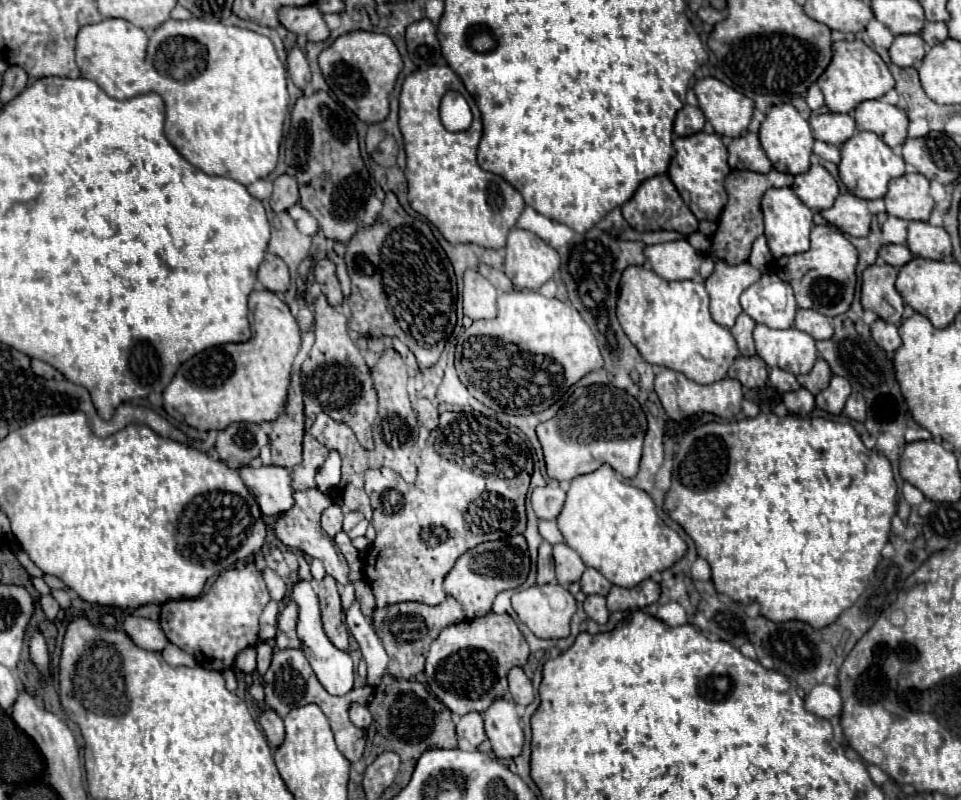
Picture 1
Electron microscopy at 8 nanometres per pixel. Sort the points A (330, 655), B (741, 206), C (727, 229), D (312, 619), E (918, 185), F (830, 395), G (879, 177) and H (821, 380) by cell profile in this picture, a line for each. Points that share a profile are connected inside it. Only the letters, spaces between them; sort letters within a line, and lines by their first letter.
A D
B C
E
F
G
H

